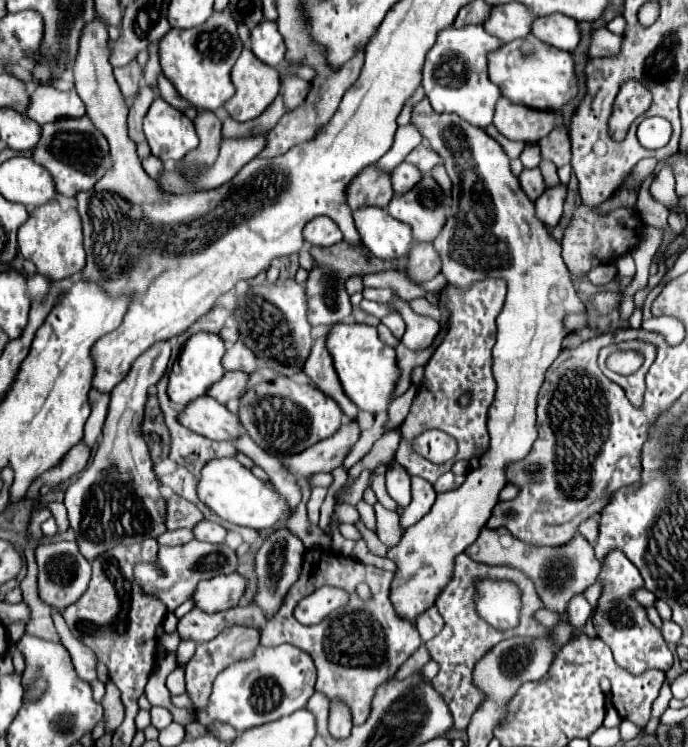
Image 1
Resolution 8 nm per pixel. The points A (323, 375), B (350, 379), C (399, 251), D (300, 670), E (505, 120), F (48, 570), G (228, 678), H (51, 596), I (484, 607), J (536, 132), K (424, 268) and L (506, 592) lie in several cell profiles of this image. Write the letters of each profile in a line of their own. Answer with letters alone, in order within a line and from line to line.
A
B
C
D G
E J
F H
I L
K

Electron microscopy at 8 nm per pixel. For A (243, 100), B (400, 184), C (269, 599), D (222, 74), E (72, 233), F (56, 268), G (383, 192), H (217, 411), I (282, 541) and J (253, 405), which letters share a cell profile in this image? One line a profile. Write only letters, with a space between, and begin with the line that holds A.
A
B
C I
D
E F
G
H
J

